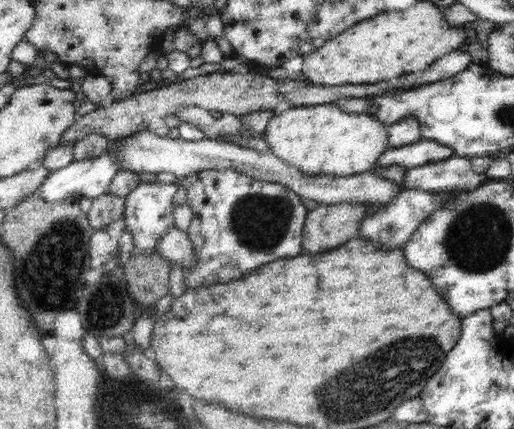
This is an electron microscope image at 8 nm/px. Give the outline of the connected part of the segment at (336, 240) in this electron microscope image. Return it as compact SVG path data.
M318 204L308 211L303 227L302 252L320 254L358 235L366 218L364 204Z

